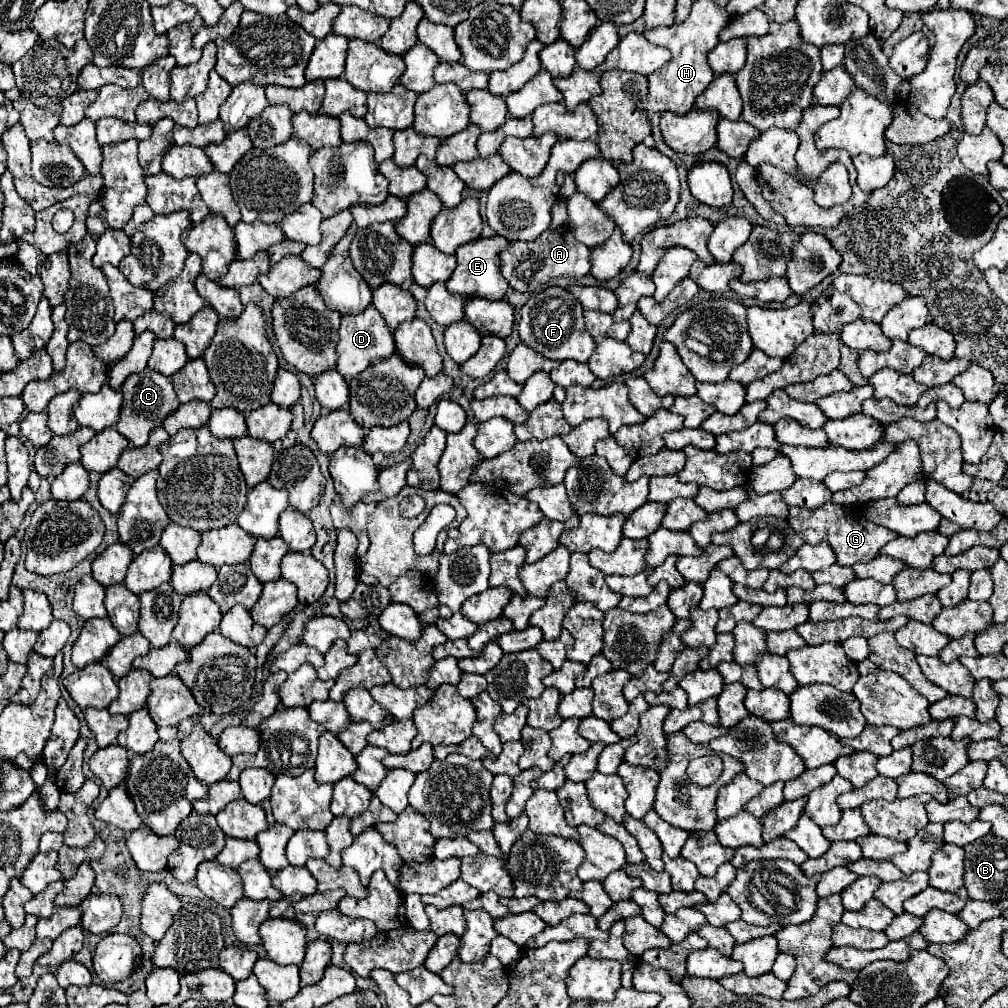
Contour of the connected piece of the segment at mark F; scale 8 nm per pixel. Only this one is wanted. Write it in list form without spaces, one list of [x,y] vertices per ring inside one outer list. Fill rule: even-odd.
[[[547,287],[541,293],[533,295],[521,307],[521,321],[517,329],[525,345],[553,361],[573,359],[577,363],[587,363],[597,349],[595,339],[585,331],[581,303],[567,289],[561,287]]]

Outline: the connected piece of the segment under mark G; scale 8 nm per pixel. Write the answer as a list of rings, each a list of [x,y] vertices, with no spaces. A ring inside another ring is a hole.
[[[825,503],[817,509],[789,507],[787,519],[789,519],[789,525],[803,537],[805,543],[815,545],[815,543],[827,541],[837,555],[837,563],[847,565],[847,567],[875,559],[879,551],[883,549],[883,545],[889,543],[889,539],[897,537],[893,531],[887,531],[885,527],[879,527],[871,523],[869,519],[865,519],[863,515],[859,515],[855,507],[843,507],[843,505],[833,505],[833,503]]]

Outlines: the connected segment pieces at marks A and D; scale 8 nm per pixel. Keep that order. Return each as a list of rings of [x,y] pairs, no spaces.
[[[545,231],[535,241],[513,241],[509,249],[501,253],[501,273],[509,287],[515,291],[535,291],[557,277],[585,277],[591,269],[589,249],[579,243],[571,231]]]
[[[369,305],[359,315],[343,315],[341,327],[339,327],[339,343],[337,343],[337,371],[351,381],[355,375],[365,371],[373,361],[387,359],[395,355],[395,341],[393,333],[389,331],[387,323],[383,323],[383,317],[379,311],[375,311],[373,305]]]

